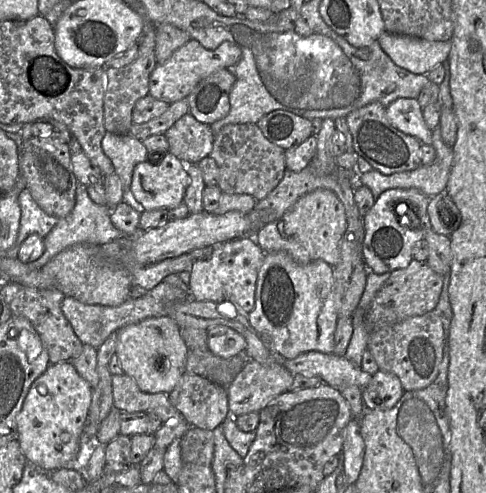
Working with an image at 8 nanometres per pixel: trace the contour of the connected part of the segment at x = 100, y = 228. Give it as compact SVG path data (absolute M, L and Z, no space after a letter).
M78 183L73 210L67 216L59 218L56 225L44 238L44 252L37 260L29 263L31 268L40 269L59 252L75 244L102 245L121 237L127 237L112 223L110 219L111 209L95 204L89 197L86 188Z

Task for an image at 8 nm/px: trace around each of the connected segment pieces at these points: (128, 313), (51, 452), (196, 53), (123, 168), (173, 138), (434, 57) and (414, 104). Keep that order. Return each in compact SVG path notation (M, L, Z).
M162 281L144 295L137 298L129 297L119 306L88 305L73 297L65 297L61 308L79 340L83 344L88 344L98 349L112 333L147 318L169 316L171 305L188 298L191 297L185 291Z
M71 361L50 364L31 385L16 416L17 437L29 464L43 471L71 468L87 423L92 401L92 387L79 375Z
M190 39L178 48L163 64L157 64L149 78L149 95L167 104L186 99L194 88L212 73L236 65L242 52L231 42L222 42L216 49L208 50L197 40Z
M106 132L101 146L105 155L112 161L119 176L124 192L124 200L135 208L140 208L131 195L131 182L134 167L147 159L147 150L143 142L130 134Z
M189 112L179 118L165 133L169 153L184 164L198 164L209 156L214 135L210 125L203 124Z
M388 31L378 42L396 65L415 74L427 74L437 65L443 65L451 50L451 40L428 41Z
M398 98L386 107L386 117L393 127L417 138L421 144L432 144L432 131L423 118L423 108L416 98Z

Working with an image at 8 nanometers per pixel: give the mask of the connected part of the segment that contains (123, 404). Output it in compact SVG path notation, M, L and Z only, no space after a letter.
M124 373L112 375L114 408L121 412L145 412L156 414L162 423L169 420L184 420L163 392L142 391L134 379Z

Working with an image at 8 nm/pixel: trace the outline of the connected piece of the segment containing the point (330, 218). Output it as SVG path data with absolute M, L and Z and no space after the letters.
M320 188L303 195L279 219L259 228L254 240L264 253L284 252L300 264L319 259L333 267L340 259L340 242L345 230L343 203L332 190Z

